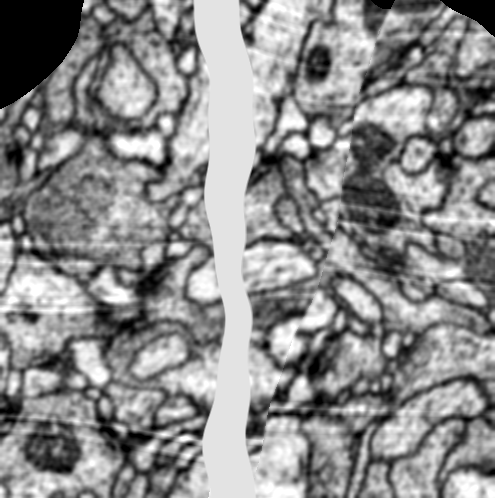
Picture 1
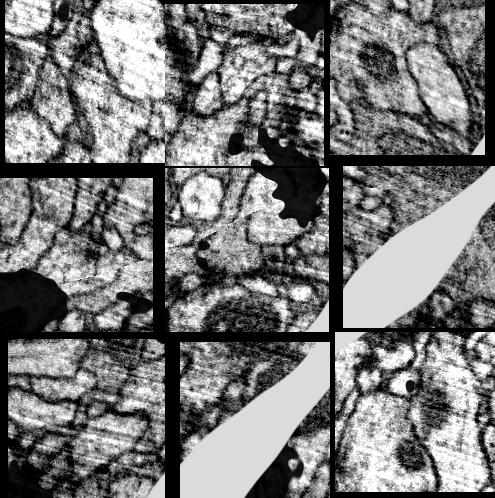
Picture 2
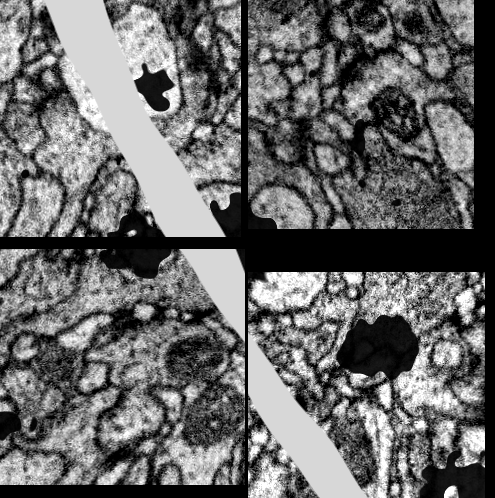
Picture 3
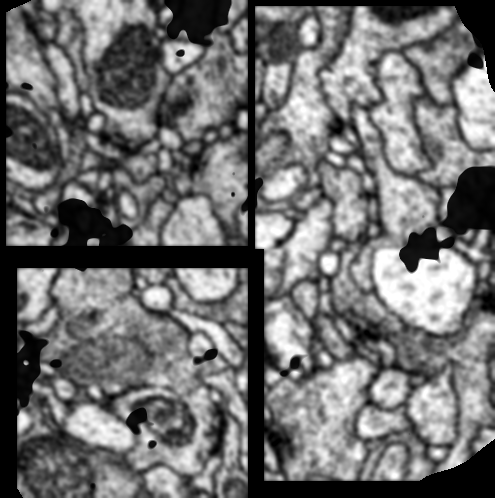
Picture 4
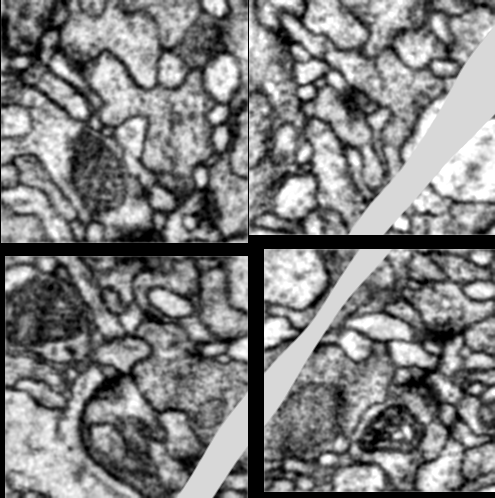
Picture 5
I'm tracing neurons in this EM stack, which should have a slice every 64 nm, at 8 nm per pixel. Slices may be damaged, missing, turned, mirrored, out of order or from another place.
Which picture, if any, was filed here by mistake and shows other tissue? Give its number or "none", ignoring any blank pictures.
none

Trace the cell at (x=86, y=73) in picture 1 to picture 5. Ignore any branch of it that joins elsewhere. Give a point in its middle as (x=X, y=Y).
(x=289, y=409)

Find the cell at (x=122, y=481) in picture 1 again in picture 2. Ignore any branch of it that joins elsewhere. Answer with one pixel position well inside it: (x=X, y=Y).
(x=195, y=14)

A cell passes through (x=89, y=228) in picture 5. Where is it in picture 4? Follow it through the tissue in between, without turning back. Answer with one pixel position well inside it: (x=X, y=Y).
(x=94, y=124)

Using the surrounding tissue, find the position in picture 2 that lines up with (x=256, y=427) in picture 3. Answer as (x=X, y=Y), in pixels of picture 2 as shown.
(x=361, y=367)

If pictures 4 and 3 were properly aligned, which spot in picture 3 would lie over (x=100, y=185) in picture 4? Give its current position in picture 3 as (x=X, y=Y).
(x=331, y=371)

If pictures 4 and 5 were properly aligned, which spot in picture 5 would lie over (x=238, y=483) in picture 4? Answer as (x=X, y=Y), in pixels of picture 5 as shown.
(x=482, y=411)

